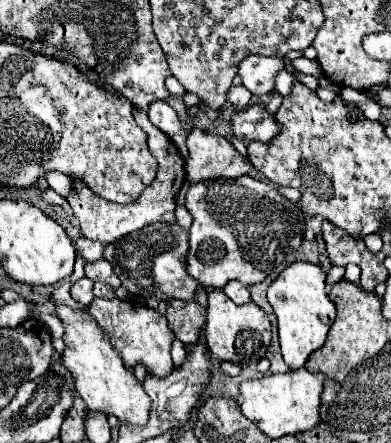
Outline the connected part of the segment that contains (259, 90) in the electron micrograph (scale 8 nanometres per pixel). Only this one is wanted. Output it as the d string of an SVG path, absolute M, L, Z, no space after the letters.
M247 56L243 64L239 64L239 76L243 78L243 86L251 90L255 96L269 96L275 90L275 76L285 70L285 62L279 56Z

